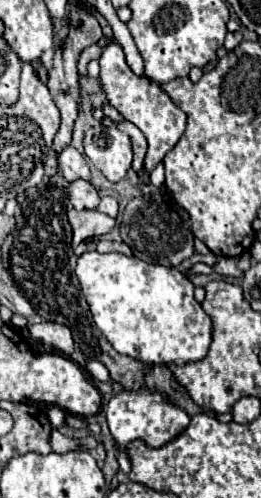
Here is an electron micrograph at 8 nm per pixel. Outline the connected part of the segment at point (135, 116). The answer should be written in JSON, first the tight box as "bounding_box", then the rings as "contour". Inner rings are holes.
{"bounding_box":[100,44,186,172],"contour":[[[108,44],[104,46],[104,52],[100,56],[100,82],[104,86],[106,98],[108,102],[134,126],[138,126],[146,140],[148,140],[148,154],[144,160],[144,168],[148,172],[152,172],[162,158],[166,156],[166,152],[170,152],[176,142],[182,138],[184,134],[184,126],[186,126],[186,114],[182,114],[182,110],[178,110],[174,106],[174,102],[170,102],[168,94],[162,92],[160,84],[150,82],[150,78],[138,78],[130,66],[126,64],[126,56],[124,50],[118,44]]]}

